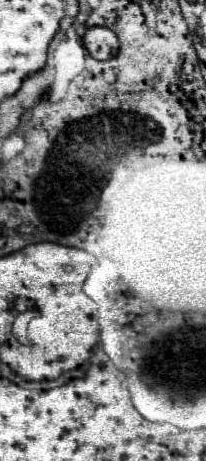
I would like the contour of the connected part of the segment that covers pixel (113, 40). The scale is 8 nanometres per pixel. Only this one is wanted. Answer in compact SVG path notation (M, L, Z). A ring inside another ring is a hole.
M89 27L83 35L83 45L93 59L105 61L117 55L117 35L107 27Z

